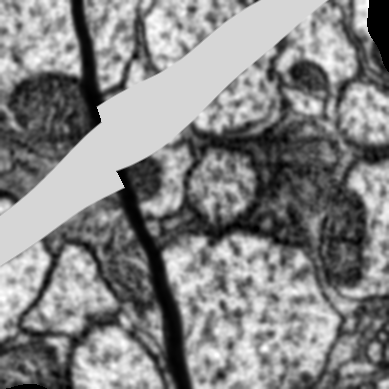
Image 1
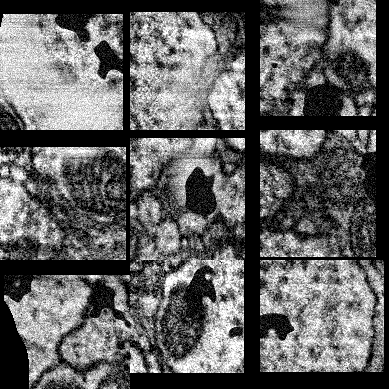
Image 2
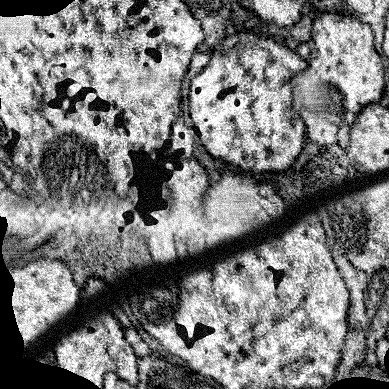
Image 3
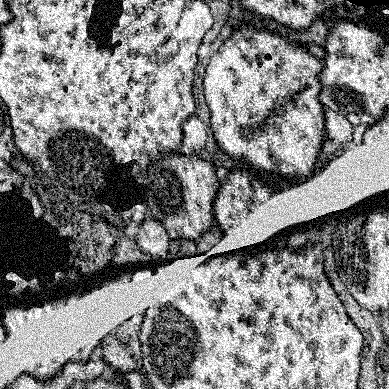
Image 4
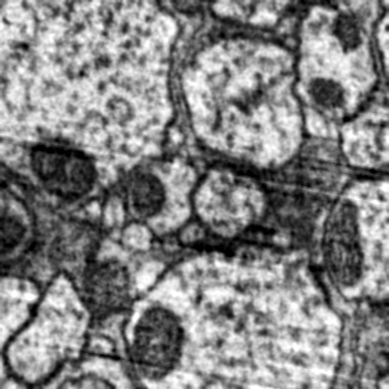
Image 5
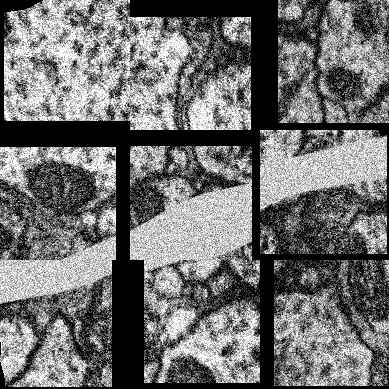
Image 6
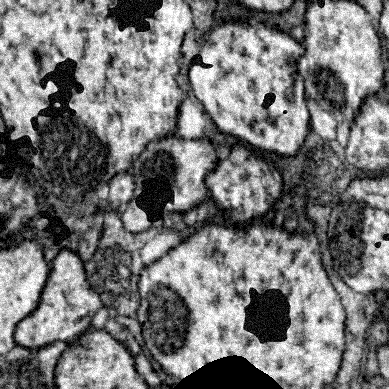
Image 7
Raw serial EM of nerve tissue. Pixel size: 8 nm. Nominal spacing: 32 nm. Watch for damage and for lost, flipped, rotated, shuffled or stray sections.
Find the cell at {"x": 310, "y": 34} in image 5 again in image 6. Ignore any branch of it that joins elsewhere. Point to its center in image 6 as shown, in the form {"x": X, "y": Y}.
{"x": 351, "y": 59}

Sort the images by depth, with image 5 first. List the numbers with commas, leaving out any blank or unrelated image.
5, 6, 4, 2, 7, 3, 1

